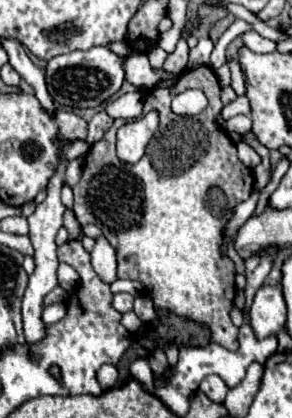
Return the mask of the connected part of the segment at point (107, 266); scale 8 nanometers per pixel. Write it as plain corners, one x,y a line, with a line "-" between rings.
98,238
96,246
92,250
92,266
96,274
102,278
102,282
112,284
116,278
116,252
114,248
106,242
106,238

